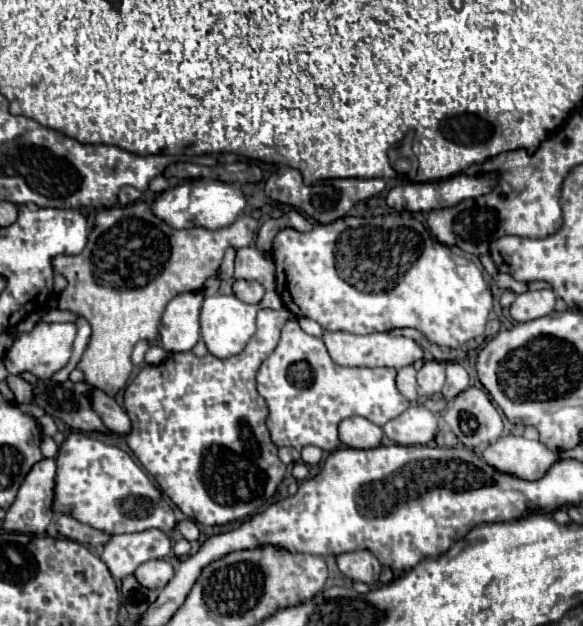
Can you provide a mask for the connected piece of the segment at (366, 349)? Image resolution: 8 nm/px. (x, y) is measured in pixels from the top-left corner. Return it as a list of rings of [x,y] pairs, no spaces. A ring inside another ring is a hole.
[[[325,333],[323,341],[329,349],[331,359],[343,367],[393,367],[401,369],[413,365],[423,357],[423,349],[407,337],[395,337],[389,333],[369,333],[369,335],[353,335],[353,333]]]

